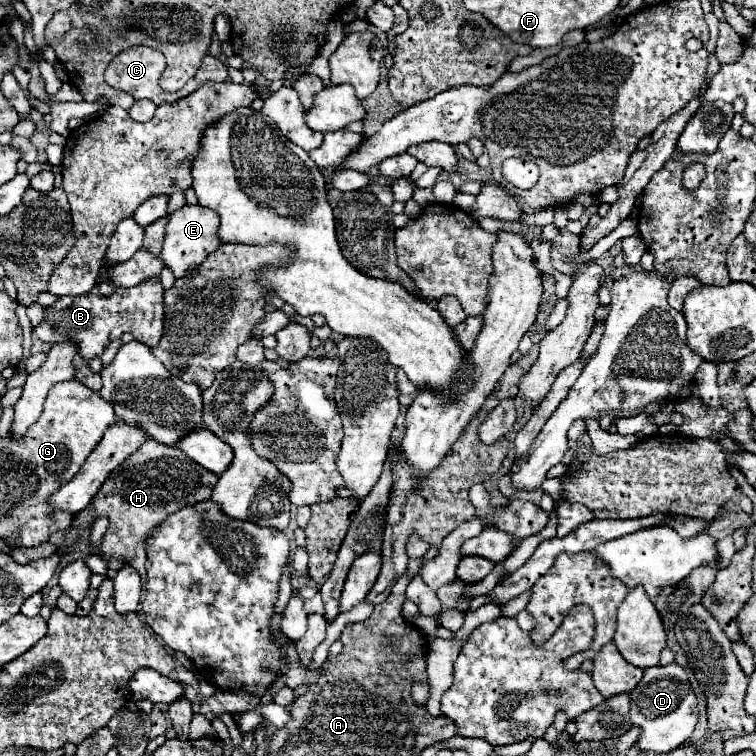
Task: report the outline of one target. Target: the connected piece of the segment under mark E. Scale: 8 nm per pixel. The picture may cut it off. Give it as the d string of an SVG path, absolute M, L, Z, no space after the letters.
M184 204L182 208L174 210L168 216L168 226L166 226L166 238L164 238L164 248L160 258L164 260L166 266L172 268L176 278L182 278L190 274L194 268L200 266L200 262L210 254L210 250L216 250L222 242L218 242L216 230L218 230L218 214L210 208L204 208L200 204L188 206Z

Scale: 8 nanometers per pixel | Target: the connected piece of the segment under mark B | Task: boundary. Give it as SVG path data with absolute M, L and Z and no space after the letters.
M148 278L146 282L140 282L138 286L132 288L114 288L110 296L102 296L96 292L96 288L90 294L84 296L60 296L52 306L46 306L44 310L44 320L36 326L32 326L32 334L40 342L48 344L58 344L58 342L74 342L78 348L78 354L90 362L96 356L102 356L106 346L120 338L124 332L130 332L136 340L148 344L148 346L158 346L162 332L164 332L164 288L160 284L160 278Z

